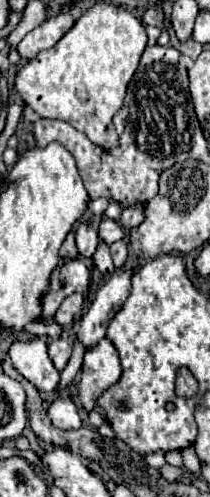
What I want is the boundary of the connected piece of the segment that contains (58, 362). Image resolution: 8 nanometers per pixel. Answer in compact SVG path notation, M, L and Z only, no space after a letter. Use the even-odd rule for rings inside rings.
M57 338L49 342L49 356L55 364L55 368L61 372L67 366L67 360L71 356L71 344L65 338Z

